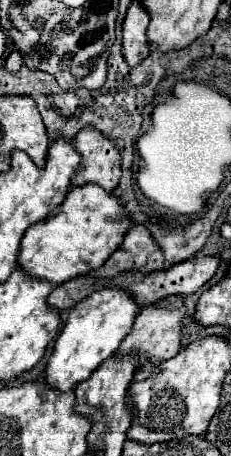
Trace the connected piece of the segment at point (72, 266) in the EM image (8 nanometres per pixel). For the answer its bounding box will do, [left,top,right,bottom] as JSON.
[18,184,132,286]

